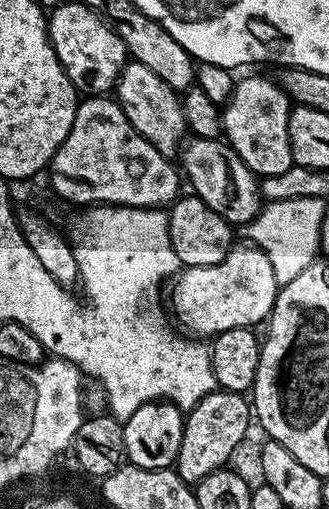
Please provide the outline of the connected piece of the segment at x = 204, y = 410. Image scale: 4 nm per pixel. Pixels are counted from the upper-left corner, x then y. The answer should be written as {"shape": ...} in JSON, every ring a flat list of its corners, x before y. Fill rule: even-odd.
{"shape":[[218,388,197,402,185,419,184,440,180,440,176,469,180,480,197,484,204,476,223,469,229,463,226,461,237,452,250,430,250,422,252,426,252,406,246,394]]}

